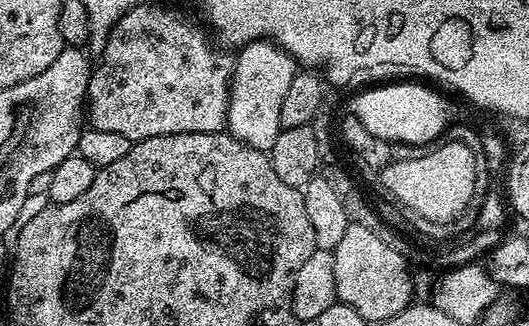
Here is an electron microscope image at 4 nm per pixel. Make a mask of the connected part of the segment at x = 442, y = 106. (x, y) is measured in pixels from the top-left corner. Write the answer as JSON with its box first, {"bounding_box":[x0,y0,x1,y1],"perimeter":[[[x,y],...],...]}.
{"bounding_box":[350,82,452,146],"perimeter":[[[390,82],[388,86],[374,86],[371,88],[359,91],[359,94],[350,108],[351,113],[360,119],[365,127],[376,137],[388,138],[389,141],[400,141],[411,146],[417,144],[429,145],[433,143],[434,138],[438,137],[446,128],[452,118],[452,106],[446,101],[442,100],[441,96],[430,90],[426,86],[422,86],[420,82],[406,82],[410,84],[398,84],[402,82]]]}

